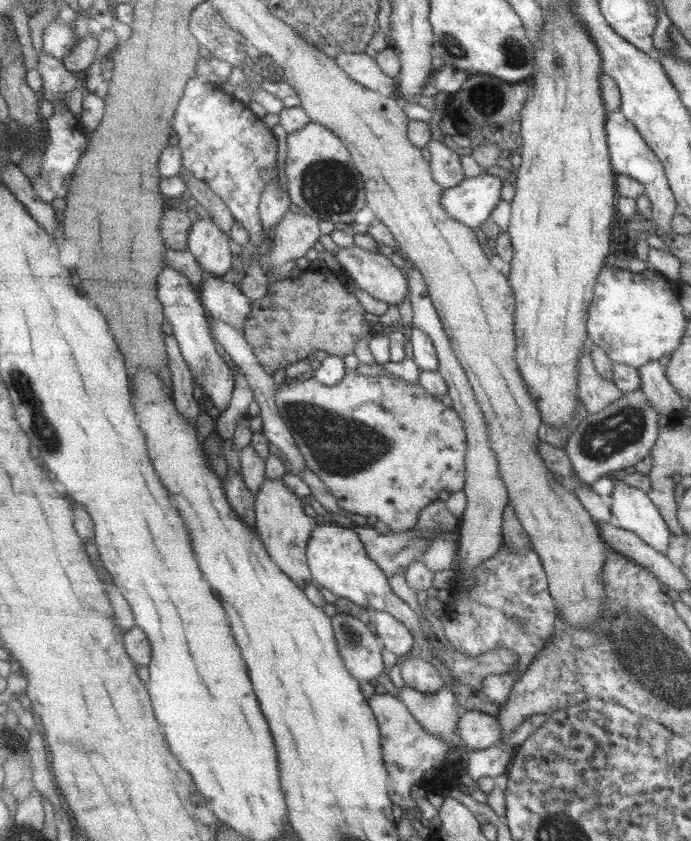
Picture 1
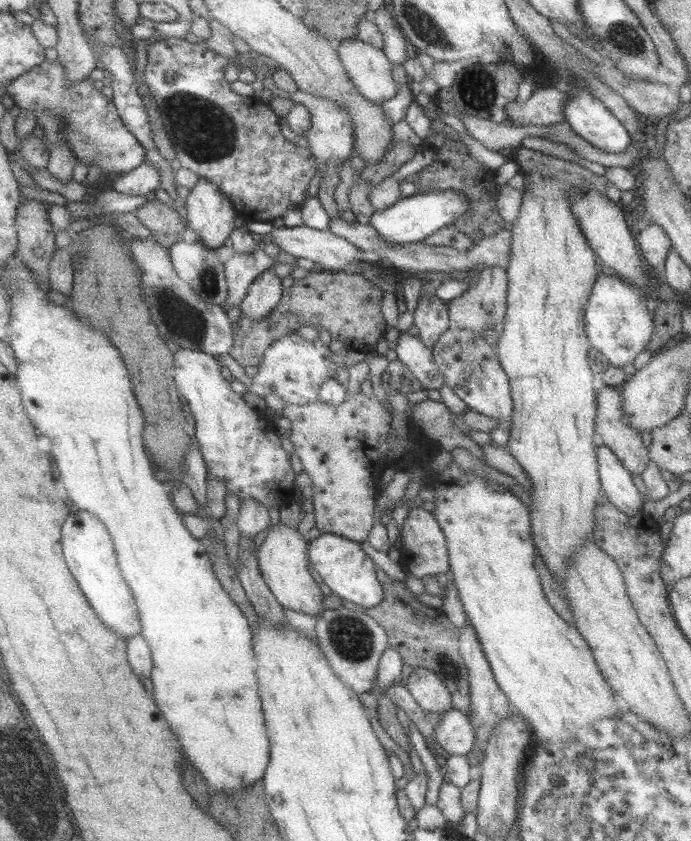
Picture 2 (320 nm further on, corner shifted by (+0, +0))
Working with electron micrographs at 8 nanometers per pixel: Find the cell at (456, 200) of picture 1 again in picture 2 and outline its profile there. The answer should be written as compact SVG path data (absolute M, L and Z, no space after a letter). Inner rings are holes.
M432 191L427 193L416 193L408 197L399 197L394 204L385 208L385 210L374 210L369 216L368 225L375 229L375 232L387 244L411 244L413 242L419 243L426 236L437 232L441 227L452 223L457 217L460 217L468 209L468 200L464 194L459 191Z

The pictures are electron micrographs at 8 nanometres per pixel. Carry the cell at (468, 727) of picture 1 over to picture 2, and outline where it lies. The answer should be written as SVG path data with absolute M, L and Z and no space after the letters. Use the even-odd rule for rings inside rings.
M453 708L440 714L432 735L439 751L445 750L448 758L454 755L465 756L471 750L474 741L474 730L468 715Z

